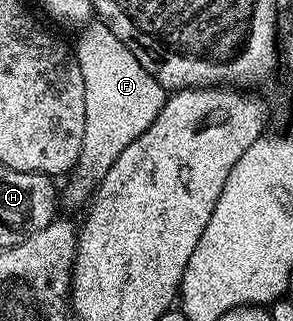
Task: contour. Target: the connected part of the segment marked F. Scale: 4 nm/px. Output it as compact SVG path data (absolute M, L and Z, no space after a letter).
M93 20L79 34L76 46L74 42L74 53L76 63L82 68L86 88L86 128L75 171L67 179L69 182L62 186L62 202L68 206L87 203L91 199L106 172L110 172L110 164L122 156L122 148L138 140L138 136L154 124L166 97L164 87L150 76L150 72L146 72L146 68L142 68L142 64L138 64L138 60L134 60L130 48L110 32L105 22Z

